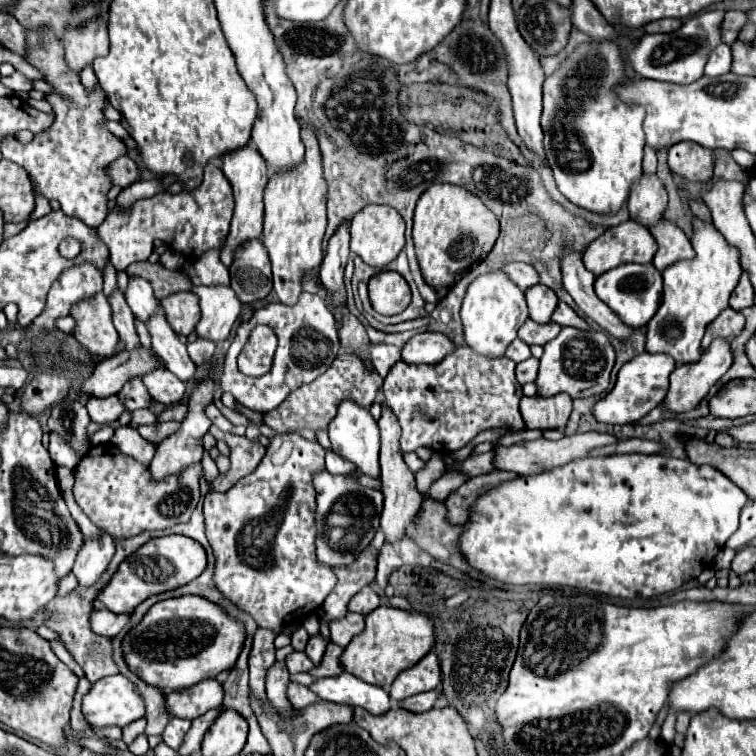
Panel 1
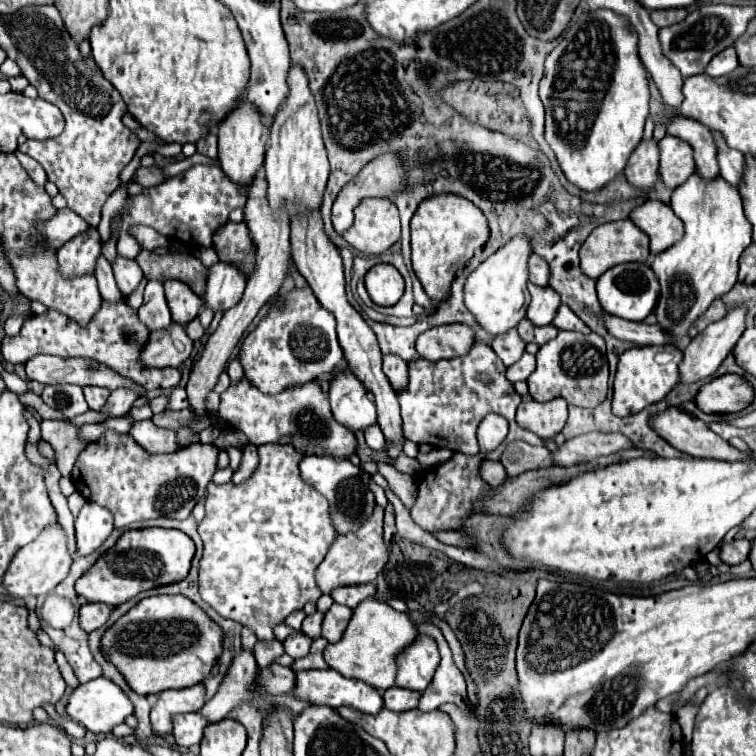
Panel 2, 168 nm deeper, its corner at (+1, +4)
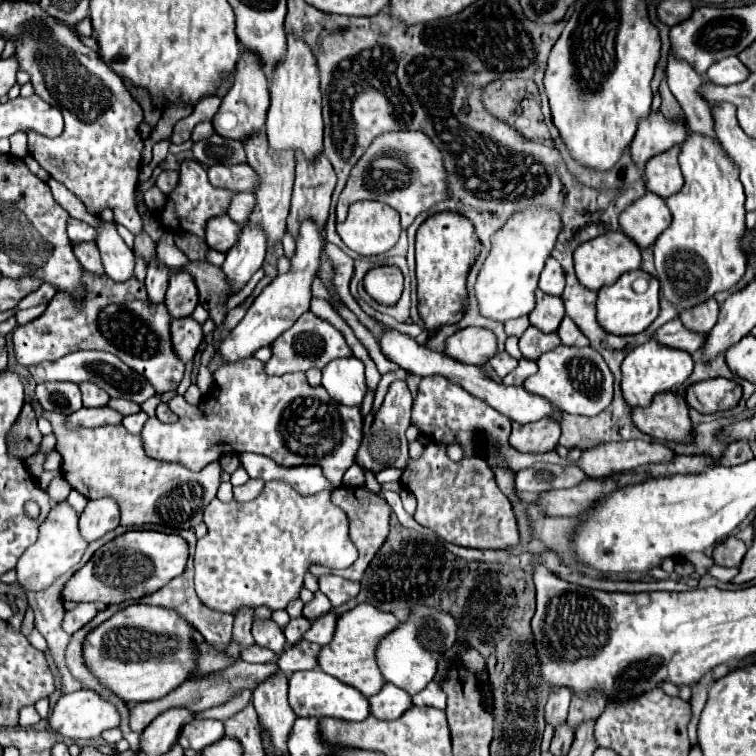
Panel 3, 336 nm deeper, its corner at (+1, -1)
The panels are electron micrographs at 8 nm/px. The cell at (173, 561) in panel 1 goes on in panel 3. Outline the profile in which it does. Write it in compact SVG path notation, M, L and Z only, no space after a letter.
M128 531L102 545L92 559L76 571L62 589L64 601L102 601L106 605L140 599L162 589L174 577L184 573L188 561L188 543L178 535L158 531Z

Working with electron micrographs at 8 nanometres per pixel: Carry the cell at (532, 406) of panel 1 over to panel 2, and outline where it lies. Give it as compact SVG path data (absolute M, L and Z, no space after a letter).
M524 398L516 412L516 422L532 430L540 438L554 438L562 432L568 418L568 404L564 398L554 398L550 402L536 402L534 398Z

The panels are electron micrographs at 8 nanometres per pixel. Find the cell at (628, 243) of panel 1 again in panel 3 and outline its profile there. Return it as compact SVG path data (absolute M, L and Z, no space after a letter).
M612 231L606 235L600 235L592 241L582 243L576 251L574 251L574 269L576 269L576 277L578 281L590 289L590 291L600 291L606 285L612 285L618 281L620 275L634 271L640 267L640 249L634 245L634 241L630 241L622 231Z

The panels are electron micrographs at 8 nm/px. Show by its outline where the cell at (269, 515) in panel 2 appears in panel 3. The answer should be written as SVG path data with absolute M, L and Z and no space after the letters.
M268 481L260 497L252 503L222 503L220 499L214 499L204 509L204 523L208 525L208 535L198 539L194 553L196 593L210 609L224 613L236 613L236 609L244 605L254 609L268 605L272 611L286 609L292 599L298 599L304 575L312 563L330 569L346 569L358 557L358 551L348 537L348 517L332 505L328 493L302 497L292 491L288 483L280 481Z

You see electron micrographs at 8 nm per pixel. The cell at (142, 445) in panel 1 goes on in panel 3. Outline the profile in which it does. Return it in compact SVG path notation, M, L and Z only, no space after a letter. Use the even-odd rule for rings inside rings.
M242 359L234 365L222 365L216 369L216 375L220 377L220 385L212 391L208 397L208 411L204 409L204 403L190 405L186 399L180 399L180 405L186 405L186 417L180 417L176 423L162 423L158 417L150 417L142 429L144 449L150 457L164 459L164 461L176 461L192 471L204 469L208 463L218 461L222 455L228 453L260 453L264 457L270 457L278 465L294 467L294 465L318 465L322 467L324 477L338 487L342 483L342 477L346 469L354 463L354 455L358 451L360 439L362 439L362 413L360 407L346 407L342 403L336 403L328 397L326 389L322 385L312 387L304 373L286 373L280 377L266 375L264 363L258 359ZM308 399L316 399L316 403L308 405Z

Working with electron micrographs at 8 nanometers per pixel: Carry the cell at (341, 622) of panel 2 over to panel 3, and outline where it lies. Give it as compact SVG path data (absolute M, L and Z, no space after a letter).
M326 613L312 623L312 627L304 633L304 639L312 641L312 643L318 643L318 645L328 645L328 641L332 641L334 627L336 627L336 615Z

